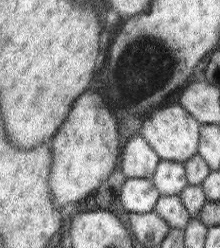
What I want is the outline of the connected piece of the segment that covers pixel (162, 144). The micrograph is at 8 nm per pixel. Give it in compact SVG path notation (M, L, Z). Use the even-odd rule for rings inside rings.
M180 103L155 111L146 120L143 135L164 159L187 163L200 154L204 135L204 123Z

